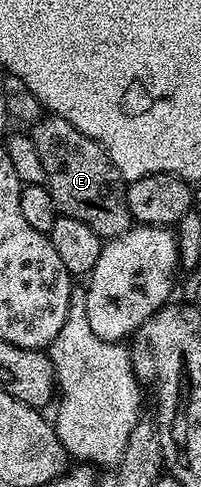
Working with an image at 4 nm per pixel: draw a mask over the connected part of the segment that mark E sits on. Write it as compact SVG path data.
M51 113L45 114L38 122L31 124L30 134L38 149L38 157L42 161L48 192L55 201L60 215L69 215L90 225L90 229L94 229L94 233L98 233L104 241L118 237L132 228L134 220L128 208L126 180L120 176L114 161L110 161L110 157L103 151L100 144L86 137L86 133L74 129L70 121Z

